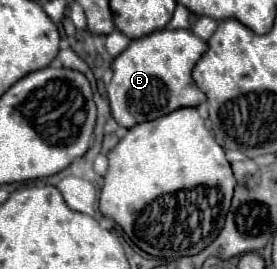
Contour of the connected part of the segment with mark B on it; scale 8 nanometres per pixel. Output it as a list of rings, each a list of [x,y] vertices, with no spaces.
[[[161,29],[133,39],[113,61],[113,79],[107,85],[111,115],[121,127],[163,117],[179,107],[197,107],[205,101],[203,91],[191,79],[191,69],[207,51],[207,43],[189,29]]]

